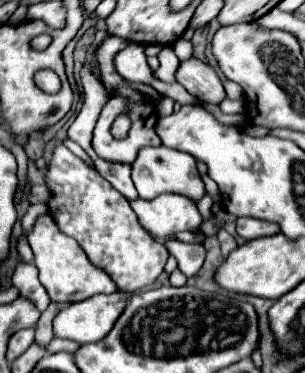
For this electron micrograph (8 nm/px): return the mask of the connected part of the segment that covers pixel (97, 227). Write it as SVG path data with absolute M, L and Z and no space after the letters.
M63 144L53 150L53 158L45 174L45 186L49 190L49 216L57 224L59 232L75 238L89 260L101 270L107 270L121 290L135 294L159 278L169 256L167 248L143 232L135 212L127 200L111 188L111 184L107 184L107 180L103 180L87 162L77 158Z

